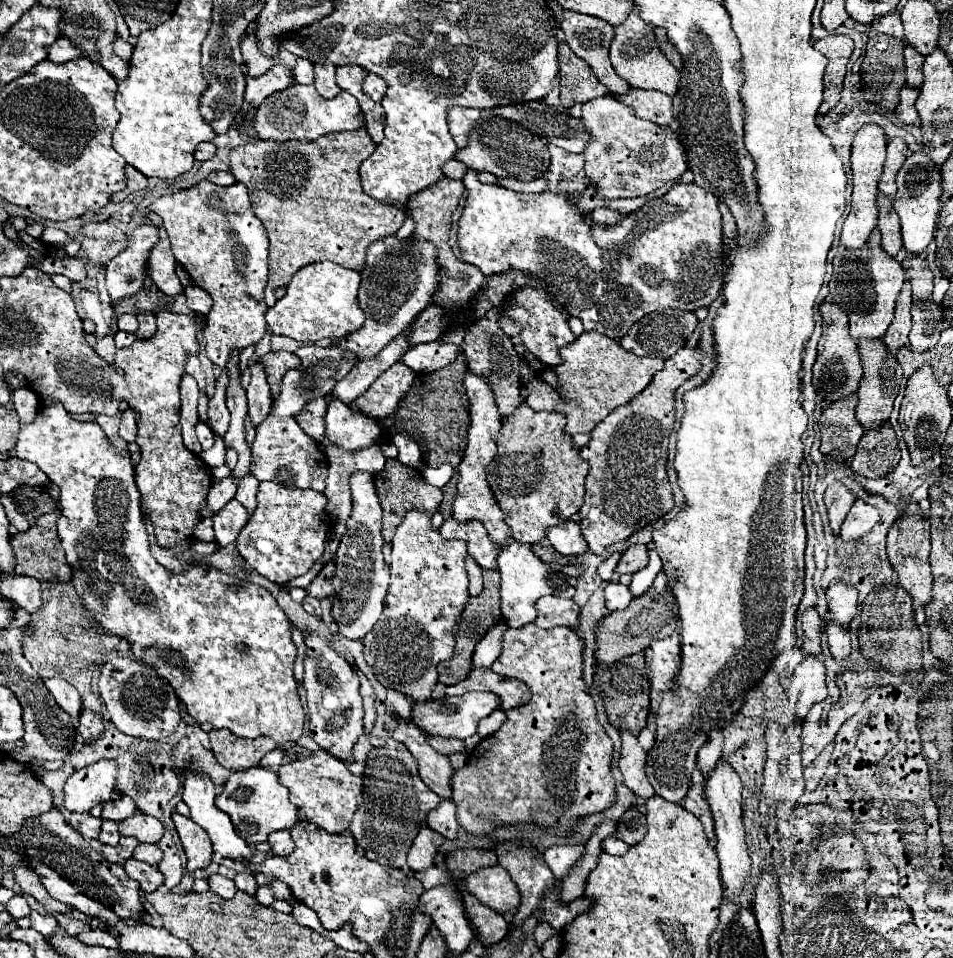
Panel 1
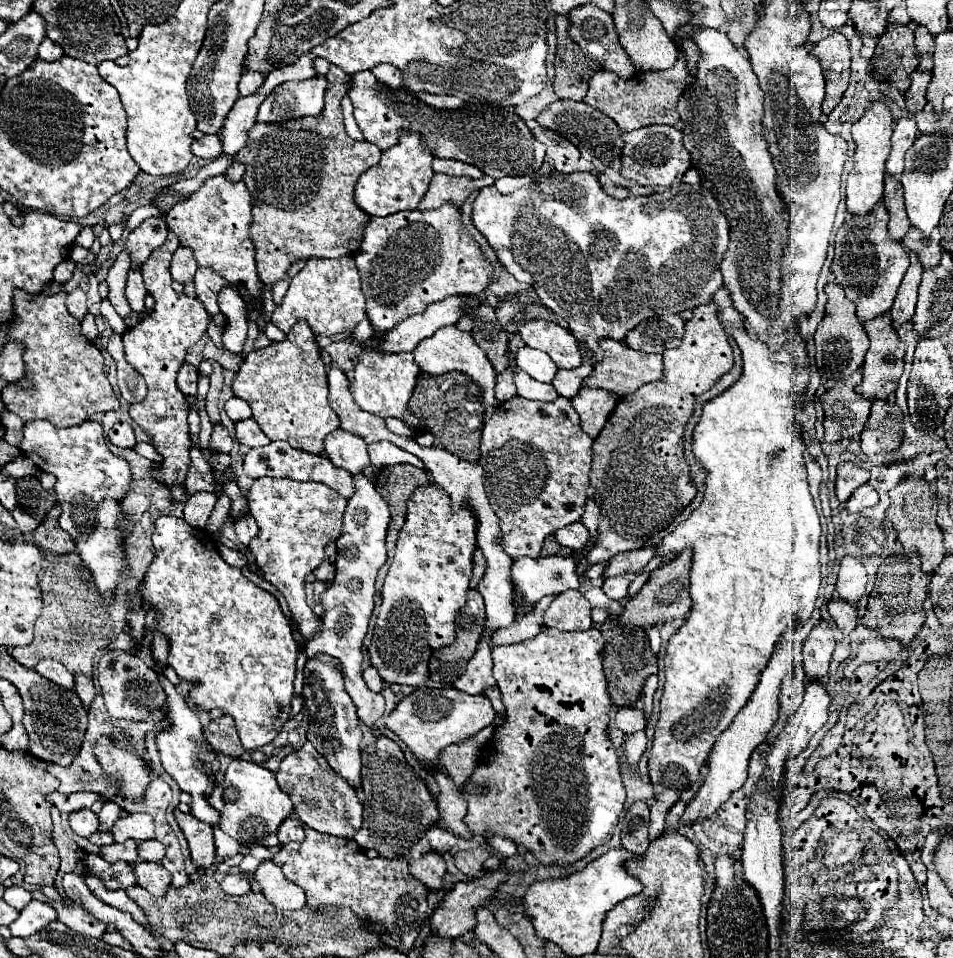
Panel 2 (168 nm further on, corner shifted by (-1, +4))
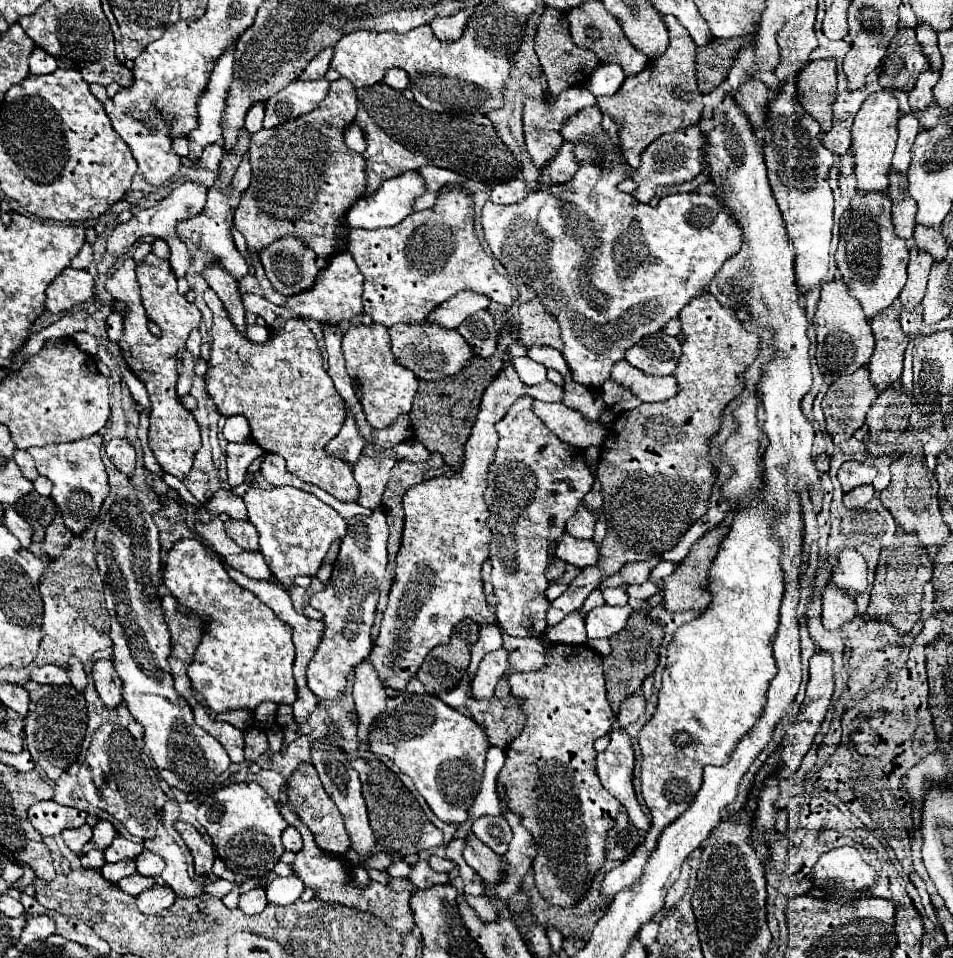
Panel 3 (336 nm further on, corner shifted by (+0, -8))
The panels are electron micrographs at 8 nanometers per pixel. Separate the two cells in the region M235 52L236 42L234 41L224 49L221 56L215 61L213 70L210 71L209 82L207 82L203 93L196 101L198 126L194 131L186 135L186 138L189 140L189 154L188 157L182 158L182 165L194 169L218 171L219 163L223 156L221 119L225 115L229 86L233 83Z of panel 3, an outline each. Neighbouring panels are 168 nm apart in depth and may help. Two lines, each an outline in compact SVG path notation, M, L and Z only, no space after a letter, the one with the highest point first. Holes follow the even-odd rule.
M234 41L224 49L221 56L215 61L213 70L210 71L209 82L207 82L203 93L201 93L196 101L198 126L194 131L186 135L186 138L189 140L189 160L195 161L197 158L200 158L205 146L210 143L221 142L222 140L221 119L225 115L229 86L233 83L235 52L236 42Z
M210 143L205 146L200 158L195 161L189 160L188 157L182 158L182 165L192 167L194 169L207 169L207 171L218 171L220 160L223 156L223 144Z

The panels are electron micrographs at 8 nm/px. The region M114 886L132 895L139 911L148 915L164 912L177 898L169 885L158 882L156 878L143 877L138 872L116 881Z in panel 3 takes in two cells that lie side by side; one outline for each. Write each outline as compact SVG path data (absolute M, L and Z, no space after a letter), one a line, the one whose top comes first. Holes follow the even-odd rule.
M134 873L132 876L124 877L119 881L116 881L114 886L117 886L120 891L132 895L133 898L136 898L136 895L149 890L149 887L156 885L158 879L143 877L140 873Z
M158 882L156 885L149 887L149 890L136 895L135 900L141 913L156 915L156 913L164 912L165 909L171 907L176 898L177 895L169 885Z

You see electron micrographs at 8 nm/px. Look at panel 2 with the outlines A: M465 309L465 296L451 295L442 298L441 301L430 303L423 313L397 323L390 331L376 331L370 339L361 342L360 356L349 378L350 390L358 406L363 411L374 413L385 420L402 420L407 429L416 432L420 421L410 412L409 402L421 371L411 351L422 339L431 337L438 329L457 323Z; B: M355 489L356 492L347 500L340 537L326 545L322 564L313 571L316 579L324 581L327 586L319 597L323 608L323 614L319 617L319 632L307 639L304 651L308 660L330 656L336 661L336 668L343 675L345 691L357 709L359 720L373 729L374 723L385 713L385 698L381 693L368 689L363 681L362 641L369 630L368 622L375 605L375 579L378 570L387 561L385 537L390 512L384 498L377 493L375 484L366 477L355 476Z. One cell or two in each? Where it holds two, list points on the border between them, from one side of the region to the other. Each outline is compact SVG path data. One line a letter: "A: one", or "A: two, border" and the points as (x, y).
A: two, border (384, 331), (384, 339), (380, 345), (383, 350), (387, 352), (410, 352)
B: two, border (336, 542), (334, 576), (327, 584)

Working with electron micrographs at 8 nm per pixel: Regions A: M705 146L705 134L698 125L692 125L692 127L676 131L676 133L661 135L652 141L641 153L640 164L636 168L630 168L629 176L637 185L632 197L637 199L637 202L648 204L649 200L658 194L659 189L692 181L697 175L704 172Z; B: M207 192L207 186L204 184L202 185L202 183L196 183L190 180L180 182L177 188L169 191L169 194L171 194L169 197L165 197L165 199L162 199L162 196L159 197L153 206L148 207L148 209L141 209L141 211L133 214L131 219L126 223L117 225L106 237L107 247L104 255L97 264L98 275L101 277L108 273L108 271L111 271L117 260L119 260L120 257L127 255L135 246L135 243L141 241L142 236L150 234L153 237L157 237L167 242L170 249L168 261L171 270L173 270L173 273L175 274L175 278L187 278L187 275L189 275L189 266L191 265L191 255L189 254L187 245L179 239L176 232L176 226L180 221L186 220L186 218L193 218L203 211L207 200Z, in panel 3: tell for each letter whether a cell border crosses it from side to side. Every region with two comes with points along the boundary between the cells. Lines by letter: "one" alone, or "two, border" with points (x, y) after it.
A: one
B: one

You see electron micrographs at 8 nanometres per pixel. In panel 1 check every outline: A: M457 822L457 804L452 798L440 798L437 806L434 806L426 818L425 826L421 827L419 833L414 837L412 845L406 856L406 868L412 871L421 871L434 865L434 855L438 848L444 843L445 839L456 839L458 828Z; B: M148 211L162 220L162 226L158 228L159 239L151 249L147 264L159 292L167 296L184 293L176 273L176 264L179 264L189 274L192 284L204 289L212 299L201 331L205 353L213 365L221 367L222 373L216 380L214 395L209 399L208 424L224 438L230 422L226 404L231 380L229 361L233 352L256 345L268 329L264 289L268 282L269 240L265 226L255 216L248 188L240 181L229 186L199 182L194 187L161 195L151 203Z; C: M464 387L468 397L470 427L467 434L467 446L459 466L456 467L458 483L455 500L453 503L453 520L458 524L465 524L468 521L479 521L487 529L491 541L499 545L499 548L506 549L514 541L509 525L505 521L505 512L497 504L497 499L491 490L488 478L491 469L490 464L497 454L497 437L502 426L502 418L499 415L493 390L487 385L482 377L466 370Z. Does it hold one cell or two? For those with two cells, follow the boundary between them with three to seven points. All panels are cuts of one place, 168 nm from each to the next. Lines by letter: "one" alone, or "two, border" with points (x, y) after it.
A: two, border (426, 823), (435, 829), (444, 839)
B: two, border (161, 227), (169, 239), (170, 248), (176, 263)
C: one

